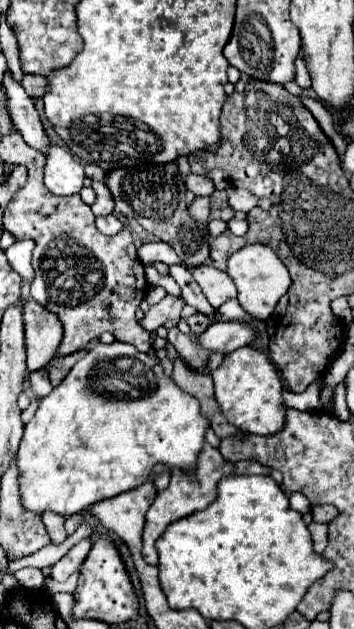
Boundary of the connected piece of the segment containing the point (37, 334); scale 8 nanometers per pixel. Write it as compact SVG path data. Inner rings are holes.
M27 301L23 309L25 343L27 343L27 371L43 369L59 349L63 325L49 309L37 301Z

